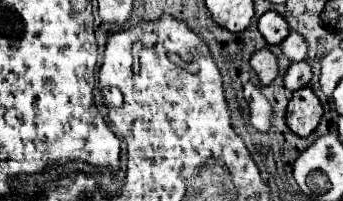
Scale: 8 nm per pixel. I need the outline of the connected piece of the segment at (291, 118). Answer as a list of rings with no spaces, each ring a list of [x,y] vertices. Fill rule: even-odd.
[[[302,88],[292,94],[286,112],[286,124],[296,136],[306,138],[318,126],[322,114],[324,110],[316,94],[310,88]]]

